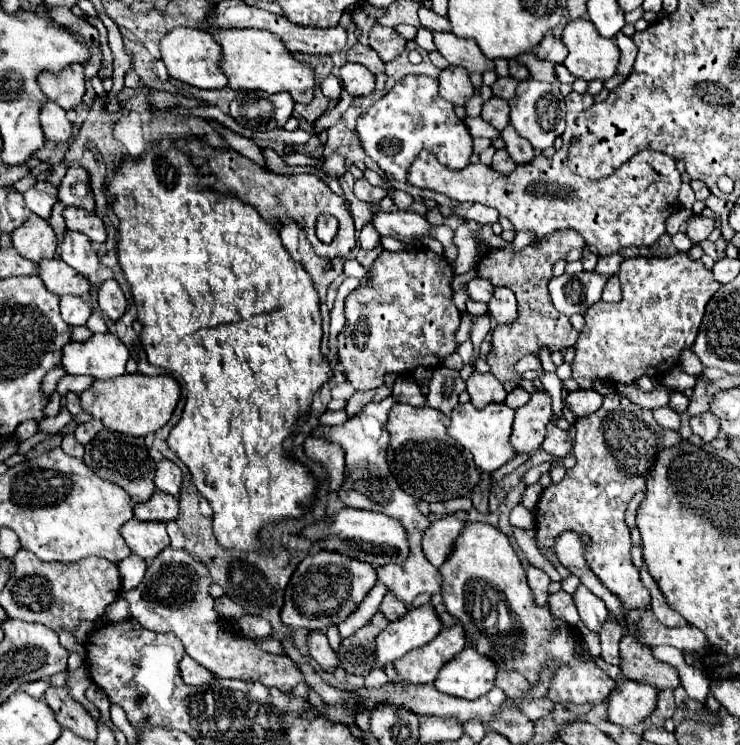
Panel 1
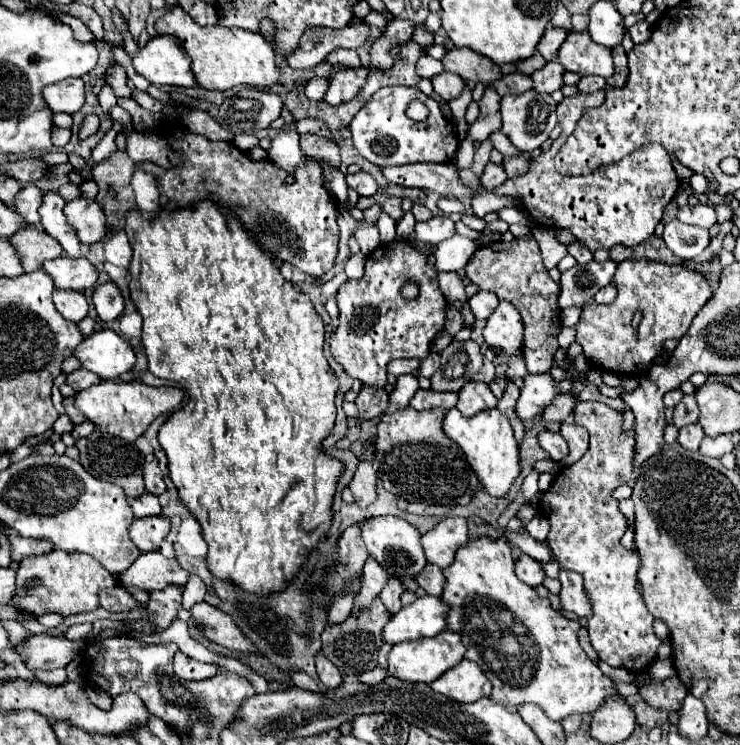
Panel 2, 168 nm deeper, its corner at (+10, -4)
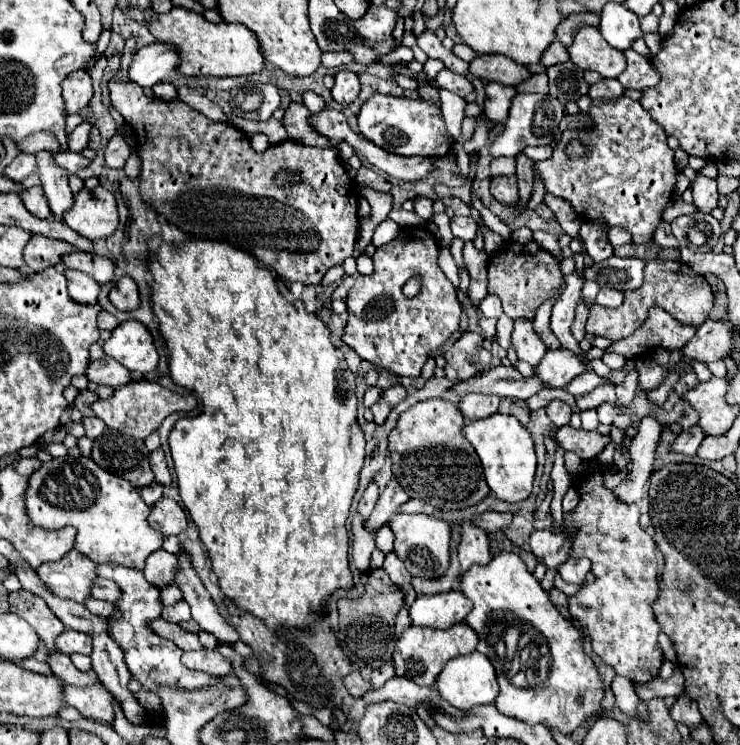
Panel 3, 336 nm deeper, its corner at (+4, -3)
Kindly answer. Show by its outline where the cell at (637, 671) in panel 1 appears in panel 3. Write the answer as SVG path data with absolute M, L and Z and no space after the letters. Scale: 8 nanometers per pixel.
M687 695L679 697L679 701L671 709L671 717L677 723L685 723L691 729L697 729L699 725L703 725L703 717L701 717L701 713L697 709L697 703L691 701L691 699L687 699Z

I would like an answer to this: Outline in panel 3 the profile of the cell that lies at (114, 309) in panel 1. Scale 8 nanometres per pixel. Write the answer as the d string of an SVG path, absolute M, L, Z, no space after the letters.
M123 275L123 277L115 283L115 287L111 289L109 297L111 297L113 305L115 305L117 309L121 309L121 311L137 309L139 303L141 303L137 283L135 283L131 277L127 277L127 275Z

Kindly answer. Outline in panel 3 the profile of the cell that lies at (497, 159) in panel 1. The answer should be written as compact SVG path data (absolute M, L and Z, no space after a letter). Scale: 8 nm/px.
M493 177L491 179L491 195L503 203L505 207L517 207L519 203L519 193L517 193L517 177Z

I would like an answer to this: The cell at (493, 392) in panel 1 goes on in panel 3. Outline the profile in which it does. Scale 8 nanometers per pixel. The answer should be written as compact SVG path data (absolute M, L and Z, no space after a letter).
M469 393L461 399L459 409L465 415L465 419L475 421L475 419L485 419L493 413L497 413L501 399L495 395L485 395L485 393Z

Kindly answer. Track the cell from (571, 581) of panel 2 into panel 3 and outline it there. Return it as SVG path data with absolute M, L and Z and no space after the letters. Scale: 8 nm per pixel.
M569 557L563 563L563 567L559 567L559 575L567 583L583 583L587 573L589 573L589 559L573 559L573 557Z

